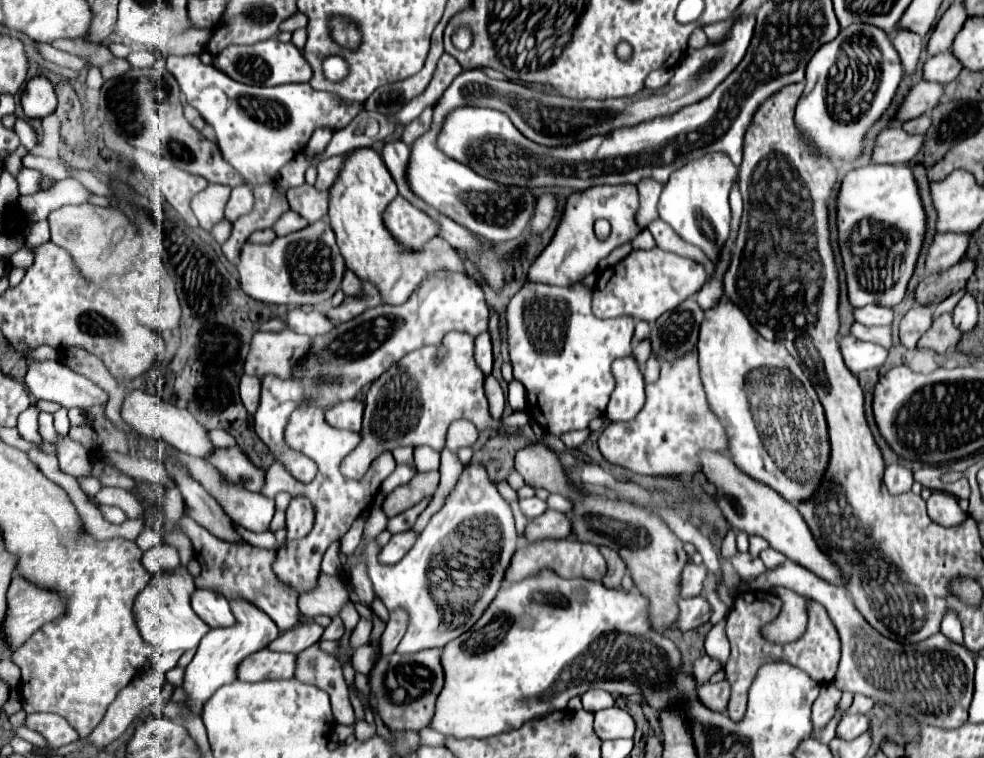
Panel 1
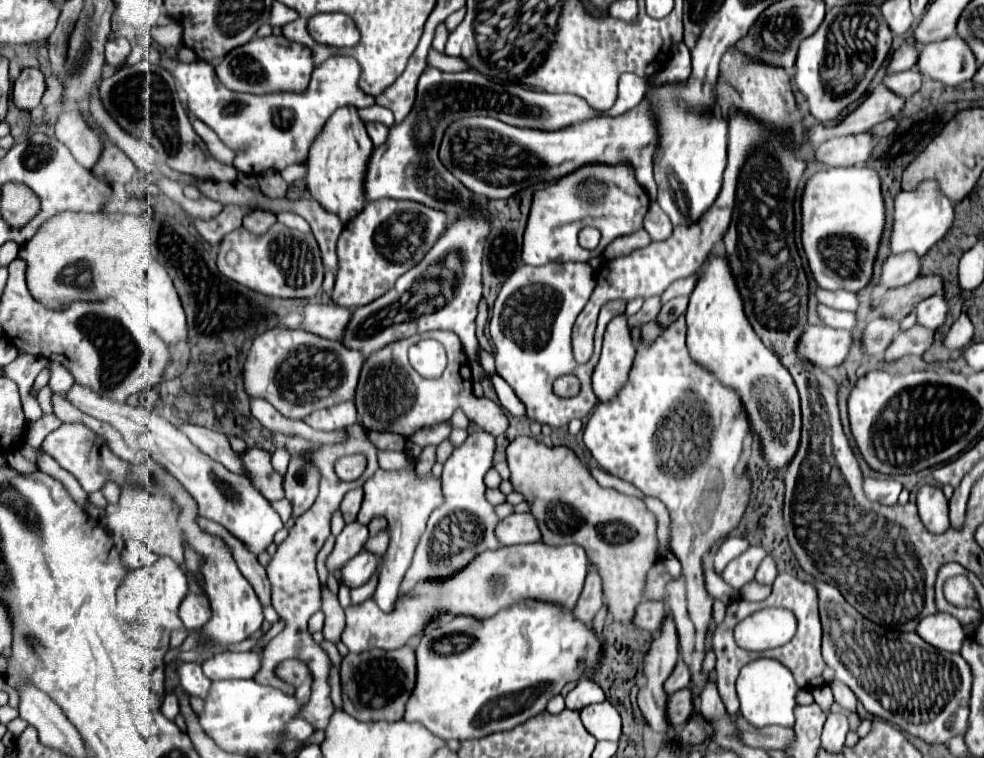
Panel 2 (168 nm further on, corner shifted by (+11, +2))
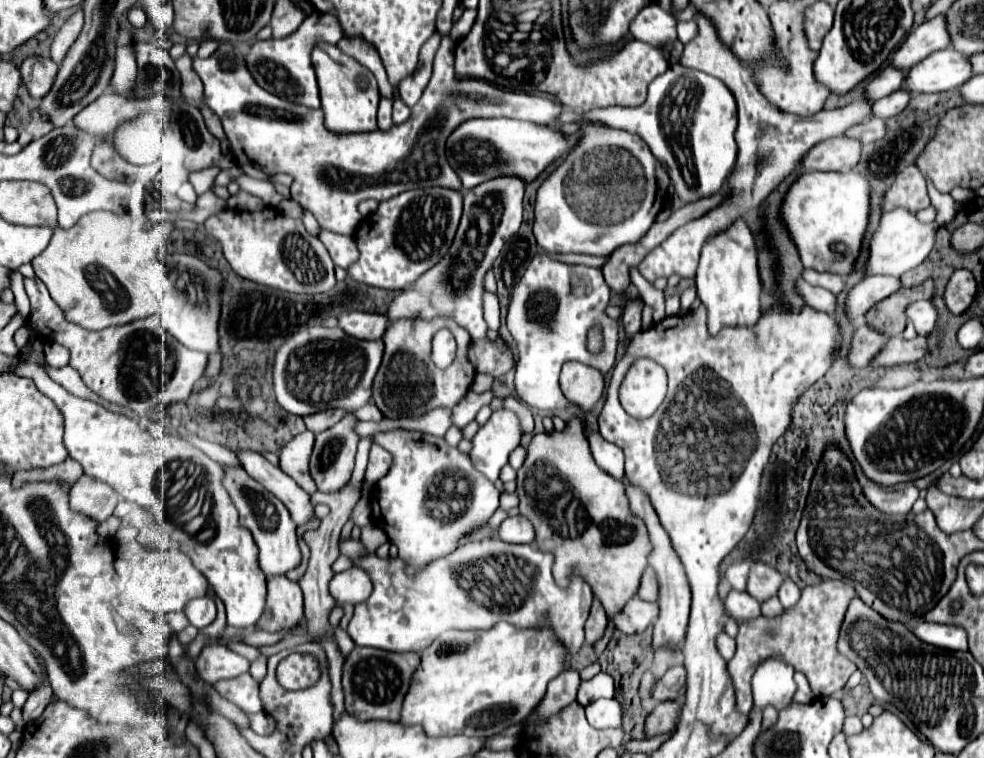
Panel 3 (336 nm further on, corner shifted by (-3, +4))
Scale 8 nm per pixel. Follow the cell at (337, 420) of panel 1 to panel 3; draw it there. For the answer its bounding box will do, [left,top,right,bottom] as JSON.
[305,410,345,432]

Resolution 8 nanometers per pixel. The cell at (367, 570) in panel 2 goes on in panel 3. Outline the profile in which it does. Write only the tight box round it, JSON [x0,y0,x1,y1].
[329,568,371,604]

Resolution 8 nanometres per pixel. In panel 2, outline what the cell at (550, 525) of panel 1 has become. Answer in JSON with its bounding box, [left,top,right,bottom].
[497,514,541,544]

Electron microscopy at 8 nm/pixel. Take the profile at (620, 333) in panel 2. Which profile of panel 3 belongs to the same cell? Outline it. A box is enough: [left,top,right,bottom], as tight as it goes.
[623,298,643,338]

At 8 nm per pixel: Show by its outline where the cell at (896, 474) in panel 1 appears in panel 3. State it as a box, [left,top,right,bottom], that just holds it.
[863,484,919,514]

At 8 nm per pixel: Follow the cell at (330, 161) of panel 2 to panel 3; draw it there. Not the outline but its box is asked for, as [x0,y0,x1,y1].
[311,42,381,132]

